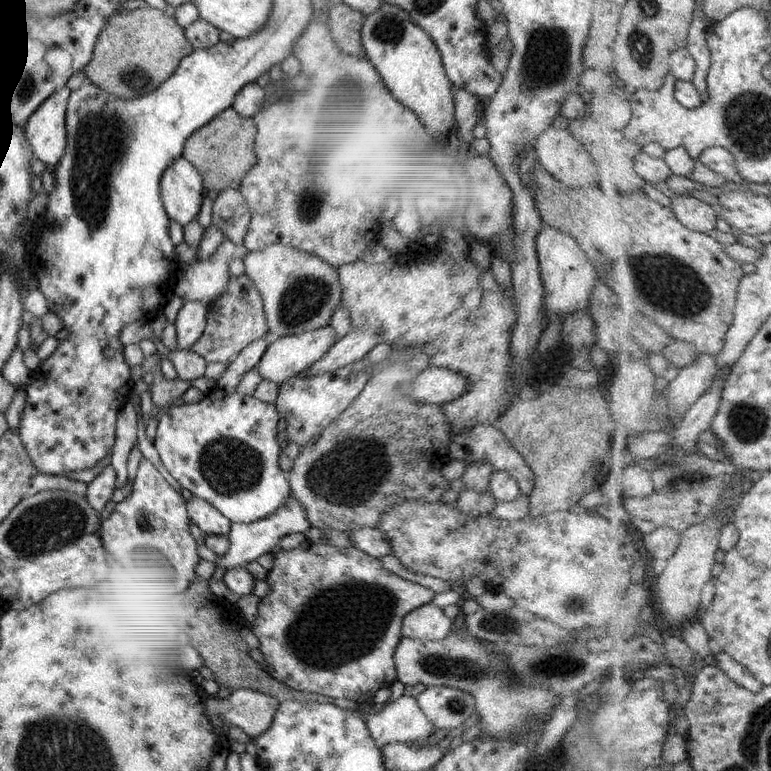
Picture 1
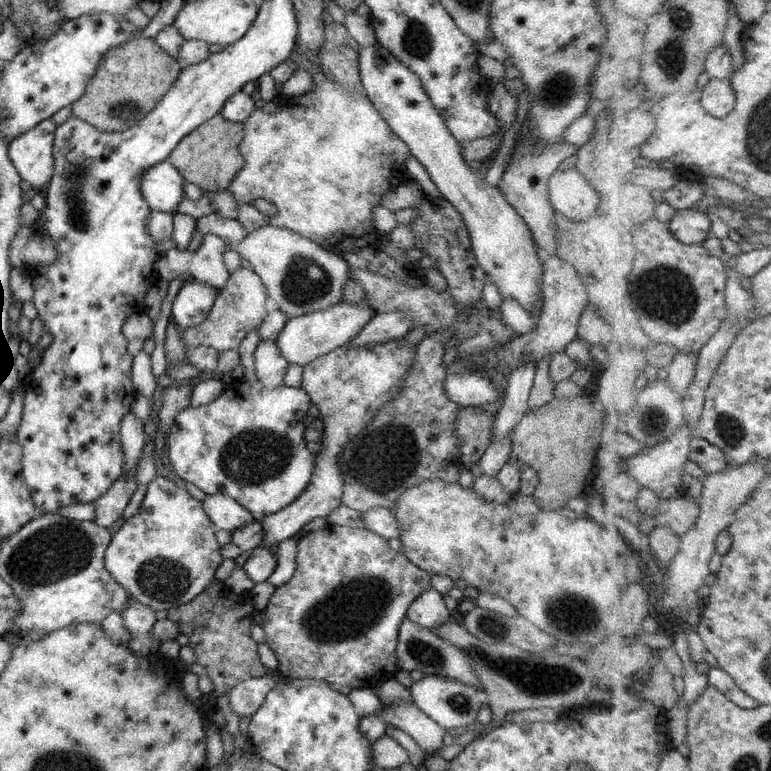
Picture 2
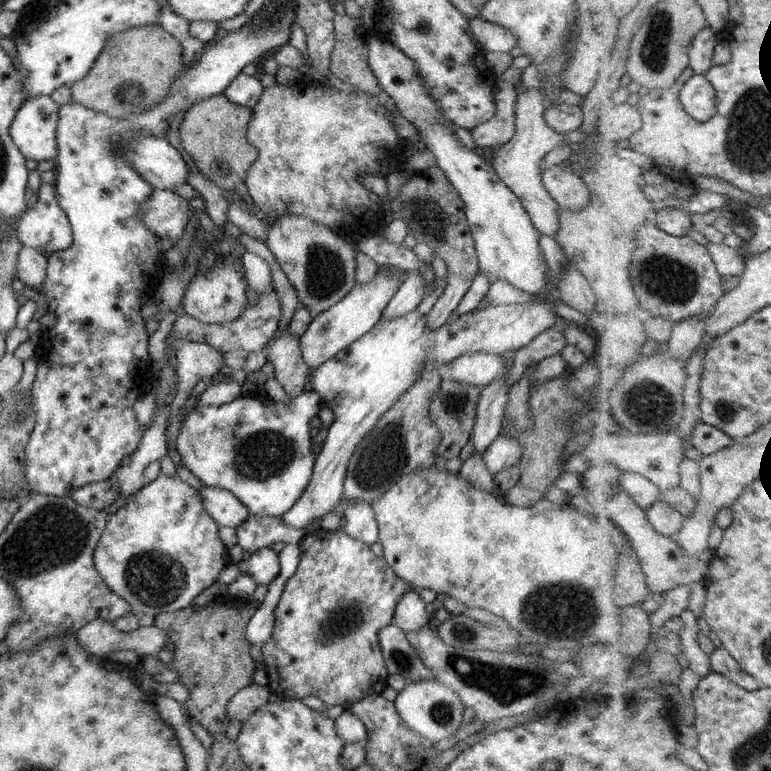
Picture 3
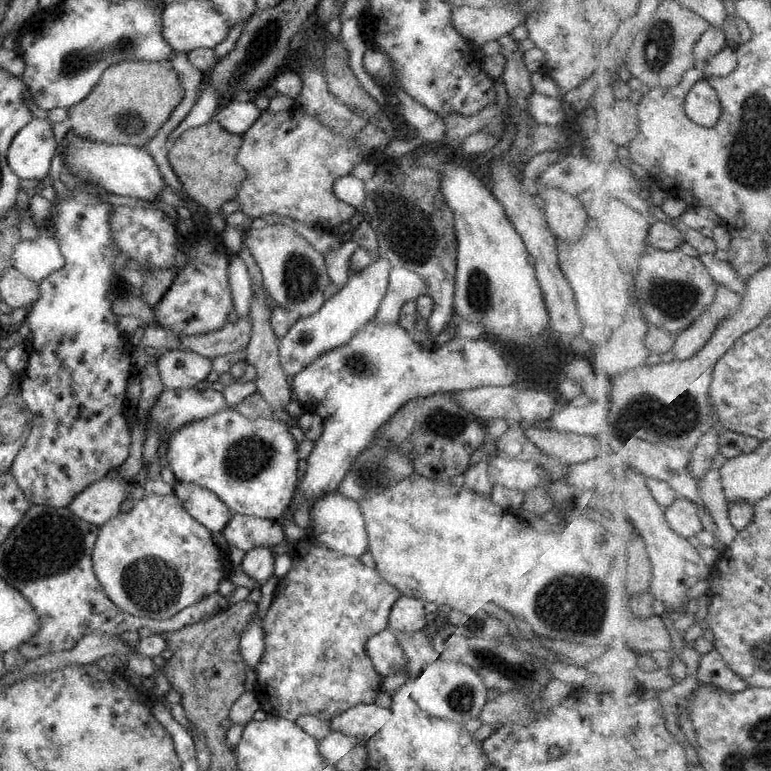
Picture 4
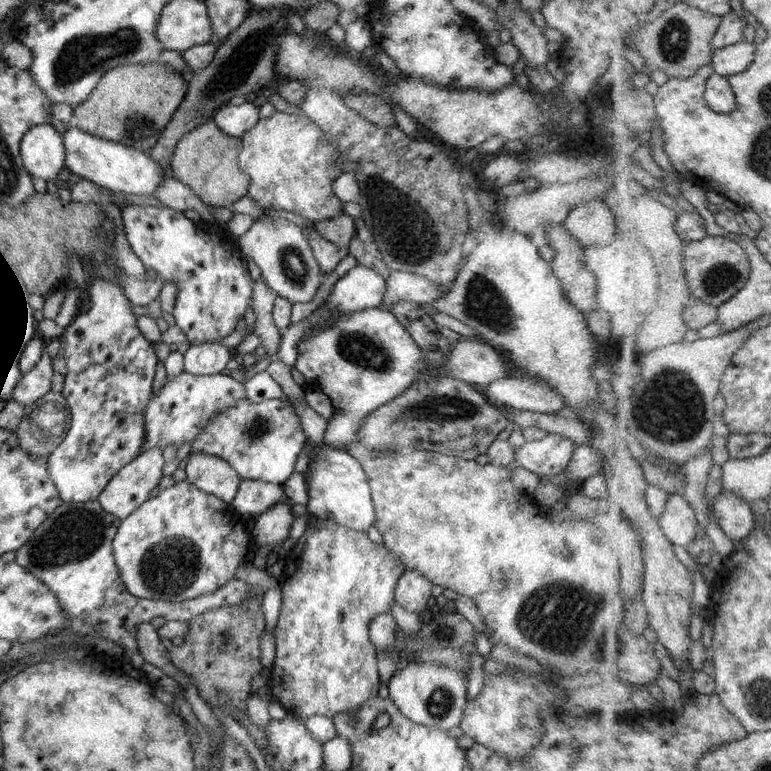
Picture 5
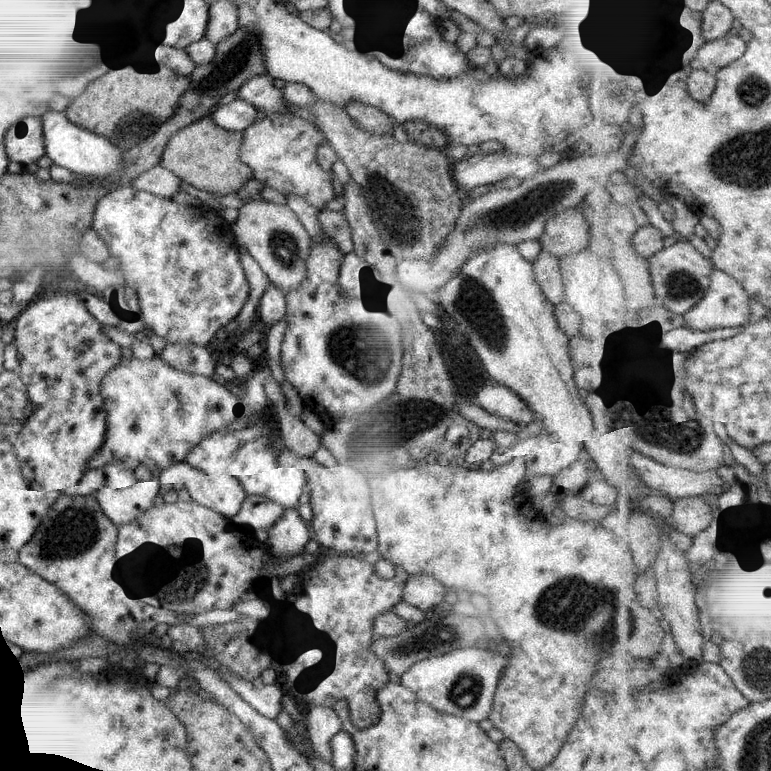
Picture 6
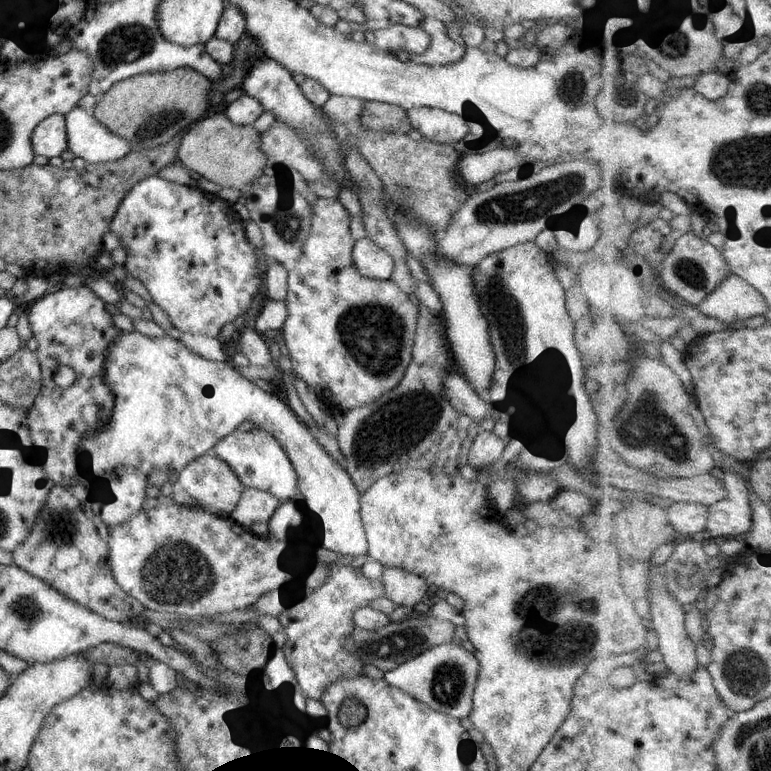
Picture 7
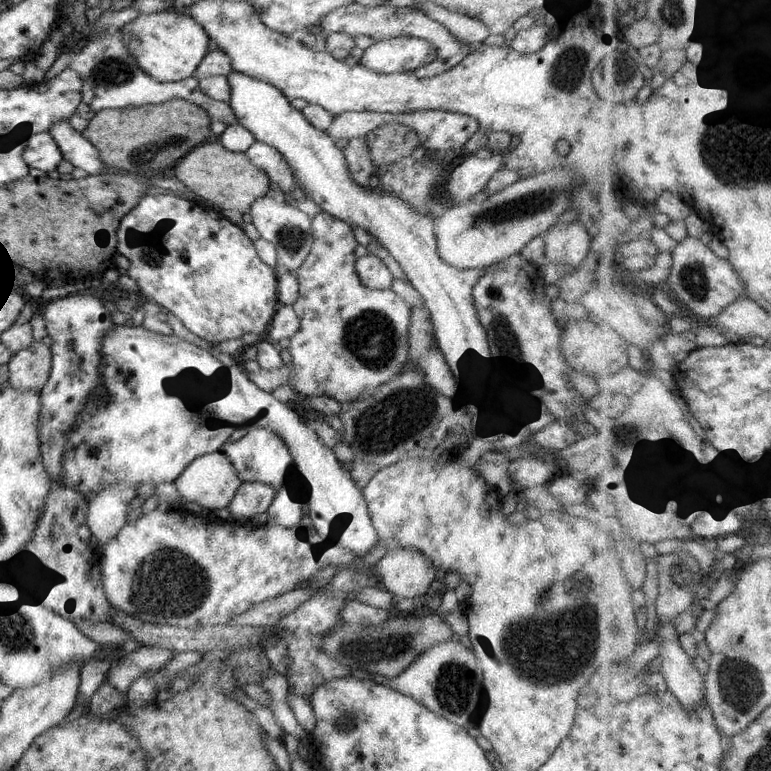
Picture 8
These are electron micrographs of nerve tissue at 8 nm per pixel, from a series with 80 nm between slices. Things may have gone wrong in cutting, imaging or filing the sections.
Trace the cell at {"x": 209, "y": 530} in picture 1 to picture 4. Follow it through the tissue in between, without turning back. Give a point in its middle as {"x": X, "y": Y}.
{"x": 208, "y": 510}

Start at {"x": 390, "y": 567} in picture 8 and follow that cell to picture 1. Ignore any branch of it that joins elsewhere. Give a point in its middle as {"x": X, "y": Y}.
{"x": 427, "y": 623}

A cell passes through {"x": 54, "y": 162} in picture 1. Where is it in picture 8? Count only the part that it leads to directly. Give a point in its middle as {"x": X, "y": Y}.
{"x": 42, "y": 155}

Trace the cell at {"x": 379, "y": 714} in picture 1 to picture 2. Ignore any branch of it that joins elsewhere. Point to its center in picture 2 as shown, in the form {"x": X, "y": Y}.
{"x": 405, "y": 716}

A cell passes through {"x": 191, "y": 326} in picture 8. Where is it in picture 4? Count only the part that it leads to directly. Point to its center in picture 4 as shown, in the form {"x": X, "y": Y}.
{"x": 198, "y": 303}

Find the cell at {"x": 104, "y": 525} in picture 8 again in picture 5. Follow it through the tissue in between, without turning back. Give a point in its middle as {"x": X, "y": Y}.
{"x": 130, "y": 487}

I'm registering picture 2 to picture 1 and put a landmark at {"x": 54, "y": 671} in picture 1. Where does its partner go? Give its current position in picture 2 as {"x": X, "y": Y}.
{"x": 57, "y": 699}

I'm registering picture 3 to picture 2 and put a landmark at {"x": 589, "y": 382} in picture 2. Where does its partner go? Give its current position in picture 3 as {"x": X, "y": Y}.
{"x": 581, "y": 358}

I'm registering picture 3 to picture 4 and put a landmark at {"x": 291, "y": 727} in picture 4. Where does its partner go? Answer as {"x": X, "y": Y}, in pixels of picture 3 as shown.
{"x": 300, "y": 713}

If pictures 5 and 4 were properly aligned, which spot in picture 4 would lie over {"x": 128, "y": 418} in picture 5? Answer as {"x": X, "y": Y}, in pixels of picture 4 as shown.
{"x": 98, "y": 421}

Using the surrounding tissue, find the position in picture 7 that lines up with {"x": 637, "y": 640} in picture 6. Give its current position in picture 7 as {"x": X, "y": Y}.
{"x": 619, "y": 643}

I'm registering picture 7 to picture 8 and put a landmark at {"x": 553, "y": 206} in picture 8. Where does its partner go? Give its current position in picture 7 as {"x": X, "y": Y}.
{"x": 557, "y": 203}

